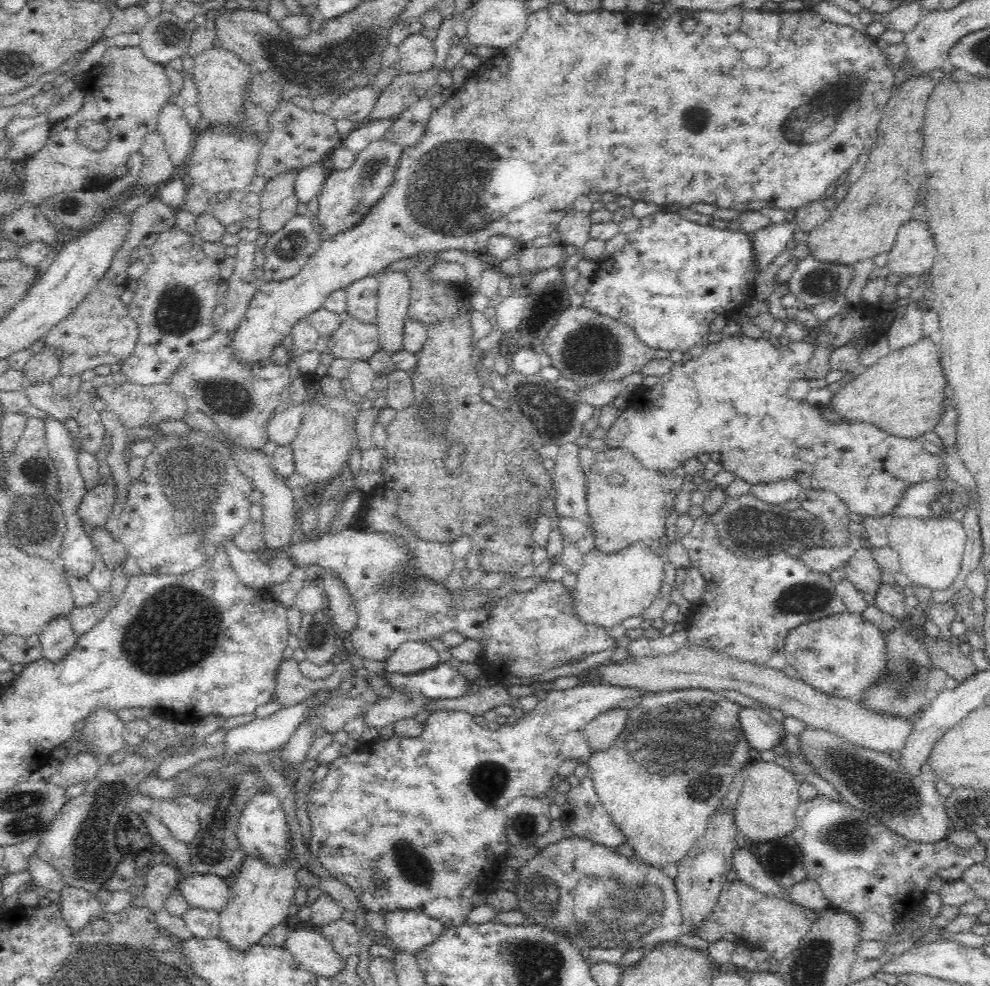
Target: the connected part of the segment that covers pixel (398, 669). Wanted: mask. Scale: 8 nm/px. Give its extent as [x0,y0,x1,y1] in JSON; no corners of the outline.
[385,640,439,675]

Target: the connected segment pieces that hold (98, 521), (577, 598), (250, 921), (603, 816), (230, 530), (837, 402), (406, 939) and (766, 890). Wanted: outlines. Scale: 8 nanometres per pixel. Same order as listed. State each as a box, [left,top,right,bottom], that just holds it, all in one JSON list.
[[77,478,116,531],[571,542,665,629],[219,853,301,952],[561,776,626,848],[119,430,254,575],[829,336,946,439],[384,910,446,955],[733,845,788,898]]

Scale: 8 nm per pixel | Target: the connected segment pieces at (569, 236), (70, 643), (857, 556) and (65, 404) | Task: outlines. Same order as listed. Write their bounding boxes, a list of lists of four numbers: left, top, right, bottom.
[[558,209,592,248],[39,615,78,662],[844,547,882,605],[22,382,72,423]]

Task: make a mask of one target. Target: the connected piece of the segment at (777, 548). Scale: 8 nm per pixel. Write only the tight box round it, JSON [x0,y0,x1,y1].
[711,492,834,558]

